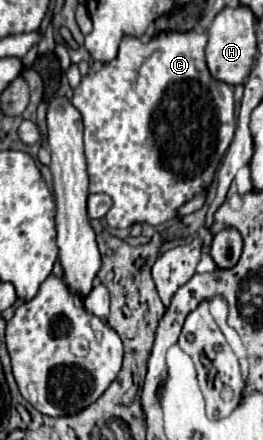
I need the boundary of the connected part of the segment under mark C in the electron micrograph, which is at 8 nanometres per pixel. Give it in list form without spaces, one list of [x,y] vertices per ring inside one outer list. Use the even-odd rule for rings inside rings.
[[[188,31],[188,33],[162,33],[156,39],[150,39],[146,43],[142,43],[140,39],[134,37],[124,37],[120,43],[120,51],[118,57],[112,59],[110,63],[104,63],[100,71],[90,73],[82,79],[80,87],[74,89],[74,107],[82,113],[82,121],[84,121],[84,145],[86,145],[86,159],[88,159],[88,175],[90,175],[90,193],[106,193],[112,197],[112,209],[110,213],[106,213],[106,221],[110,227],[130,227],[134,223],[150,223],[150,225],[160,225],[166,223],[174,217],[178,217],[178,209],[190,201],[196,193],[202,193],[210,187],[212,179],[214,179],[214,171],[220,163],[220,159],[224,157],[226,149],[232,143],[234,137],[234,129],[236,129],[236,117],[234,117],[234,95],[232,95],[232,87],[214,79],[208,71],[206,65],[206,33],[196,33],[196,31]]]

